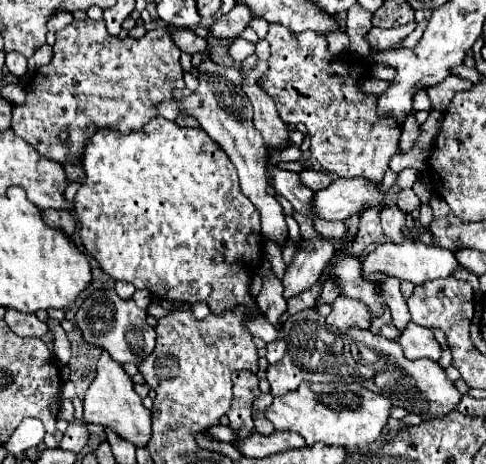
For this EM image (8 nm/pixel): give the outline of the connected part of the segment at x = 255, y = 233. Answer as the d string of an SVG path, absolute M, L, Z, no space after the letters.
M153 117L145 127L141 127L139 131L131 131L129 135L121 135L115 129L99 129L85 147L83 169L87 173L87 177L75 195L73 213L75 213L77 221L81 223L81 241L87 249L87 253L97 259L99 267L109 277L113 277L115 281L129 281L137 289L147 289L155 299L183 301L183 303L195 303L195 301L207 303L213 315L225 315L225 313L237 309L239 305L243 305L247 309L253 309L253 313L249 317L245 317L245 321L243 321L243 325L249 329L249 333L253 337L259 337L265 343L279 339L279 331L269 321L265 321L265 317L259 313L255 297L249 293L249 283L259 273L259 263L263 259L263 237L261 237L259 211L241 193L239 181L237 181L237 169L233 167L227 153L201 127L179 127L175 121L169 121L165 117Z

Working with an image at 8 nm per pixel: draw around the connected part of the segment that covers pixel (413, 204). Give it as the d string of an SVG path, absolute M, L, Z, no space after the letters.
M403 189L401 193L399 193L399 199L397 199L397 205L405 211L405 213L411 213L411 211L415 211L415 209L419 209L419 199L417 199L417 195L413 193L413 189Z

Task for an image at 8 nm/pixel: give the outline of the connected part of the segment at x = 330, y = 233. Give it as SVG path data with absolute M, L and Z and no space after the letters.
M313 221L315 231L319 231L323 237L345 237L347 235L347 225L345 221Z

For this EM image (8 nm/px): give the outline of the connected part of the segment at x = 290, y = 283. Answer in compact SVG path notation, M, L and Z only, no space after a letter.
M305 239L305 245L295 255L293 263L285 271L285 277L281 279L285 285L285 299L297 297L303 291L311 289L317 283L323 267L333 257L333 253L335 247L329 241Z

